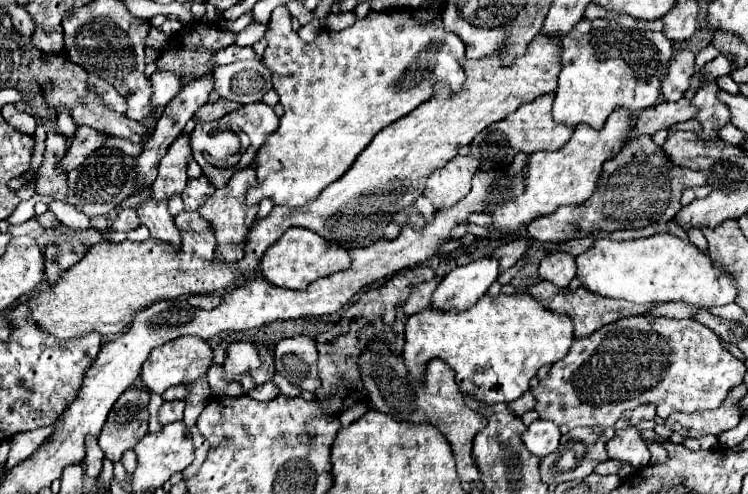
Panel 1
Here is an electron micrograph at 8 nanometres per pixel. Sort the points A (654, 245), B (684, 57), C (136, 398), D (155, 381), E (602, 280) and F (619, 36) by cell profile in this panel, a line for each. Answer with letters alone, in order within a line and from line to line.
A E
B
C
D
F

